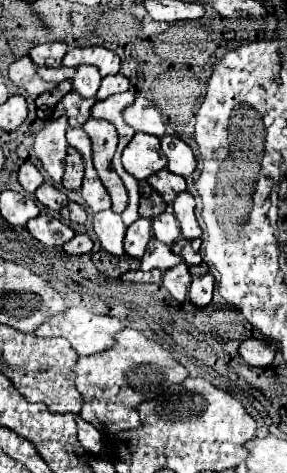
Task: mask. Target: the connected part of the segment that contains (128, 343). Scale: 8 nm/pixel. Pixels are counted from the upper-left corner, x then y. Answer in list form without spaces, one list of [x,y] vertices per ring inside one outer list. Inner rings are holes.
[[[123,329],[115,335],[115,341],[117,343],[111,349],[89,357],[79,357],[75,365],[75,385],[83,395],[83,409],[79,417],[103,435],[117,435],[119,431],[137,429],[141,423],[137,407],[143,401],[155,399],[173,383],[183,383],[189,375],[167,349],[135,329]]]

